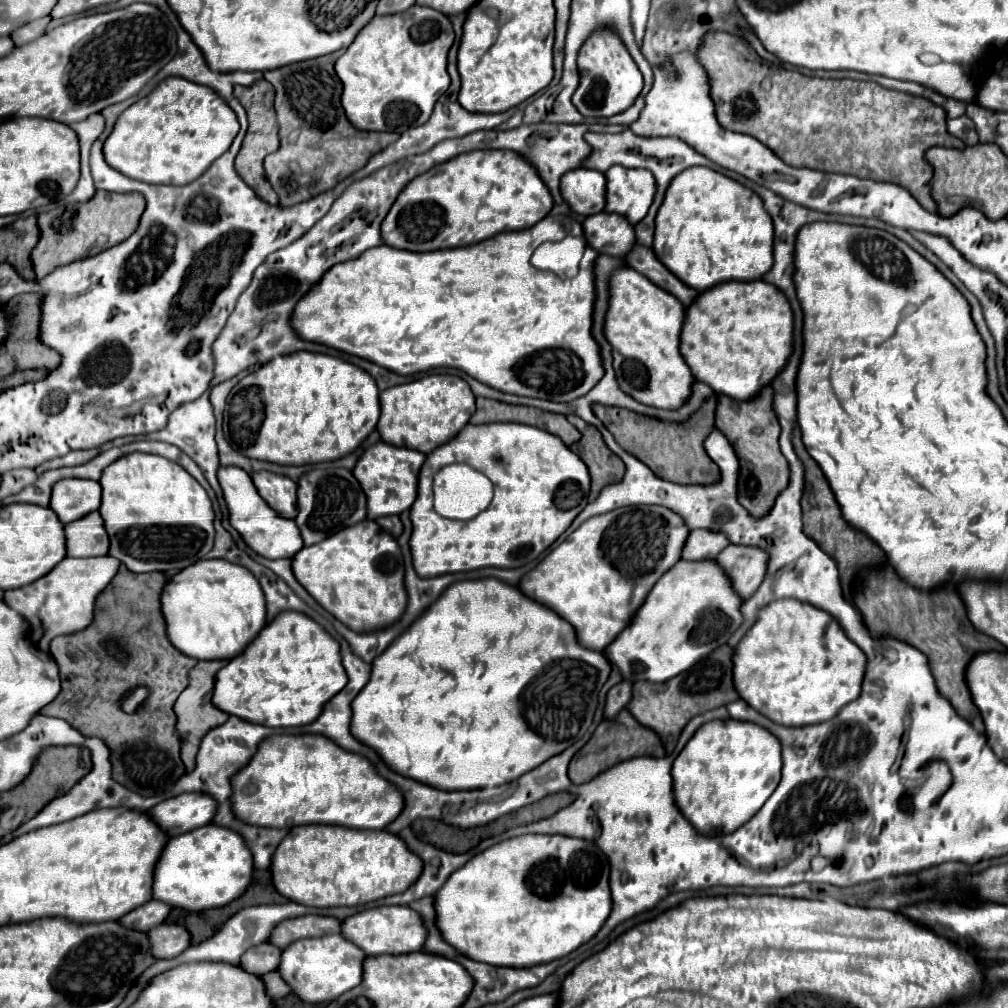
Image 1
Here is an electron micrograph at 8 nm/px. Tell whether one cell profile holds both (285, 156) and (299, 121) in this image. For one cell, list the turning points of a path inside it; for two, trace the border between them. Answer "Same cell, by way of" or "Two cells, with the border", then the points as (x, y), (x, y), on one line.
Same cell, by way of (292, 154), (303, 135)

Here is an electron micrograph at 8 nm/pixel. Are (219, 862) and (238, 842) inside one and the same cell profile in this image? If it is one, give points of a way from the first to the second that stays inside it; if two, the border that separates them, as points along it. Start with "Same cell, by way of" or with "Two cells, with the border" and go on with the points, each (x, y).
Same cell, by way of (224, 851)

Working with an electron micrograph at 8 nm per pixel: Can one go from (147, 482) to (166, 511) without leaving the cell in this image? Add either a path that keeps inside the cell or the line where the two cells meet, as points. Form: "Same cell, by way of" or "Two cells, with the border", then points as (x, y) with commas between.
Same cell, by way of (156, 492)

